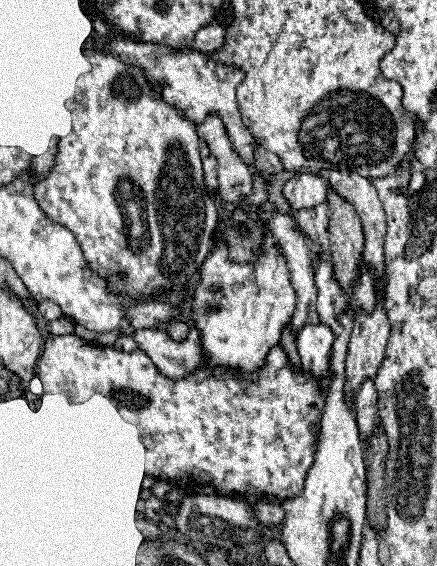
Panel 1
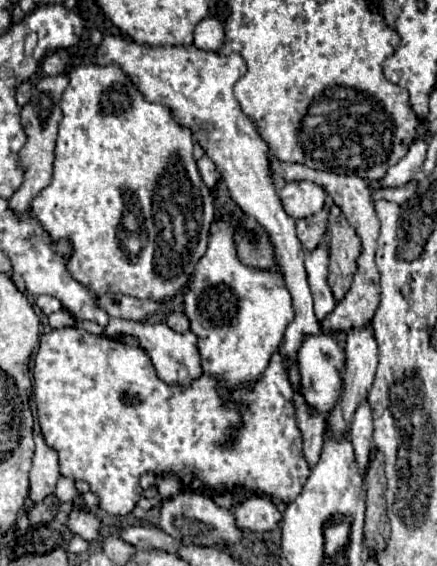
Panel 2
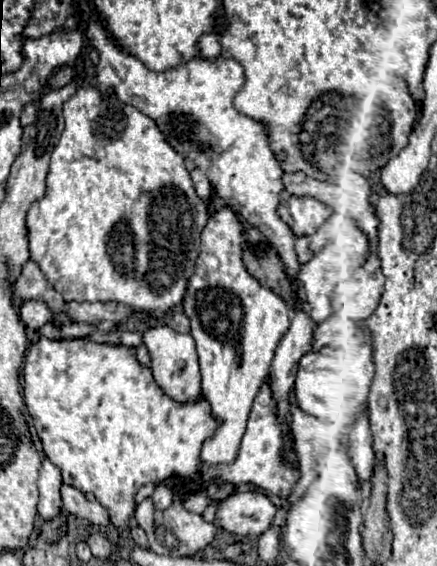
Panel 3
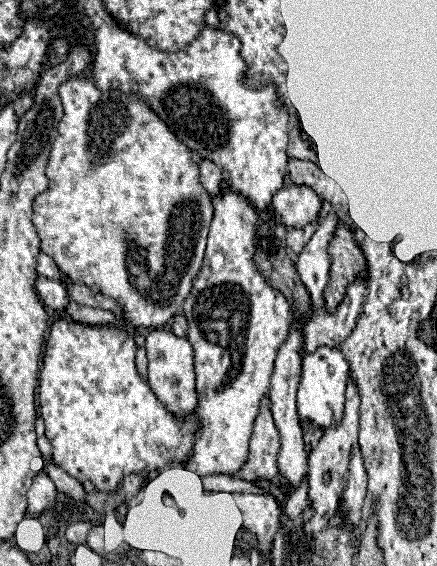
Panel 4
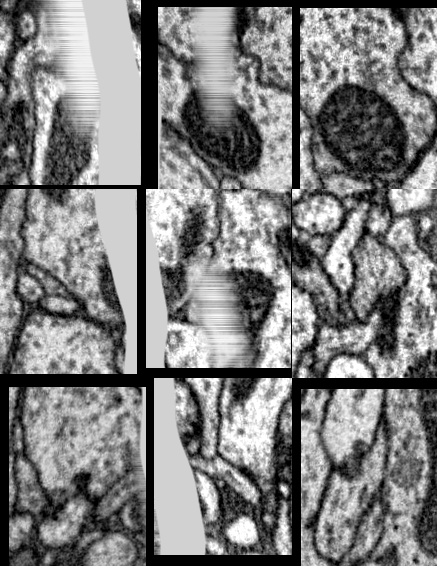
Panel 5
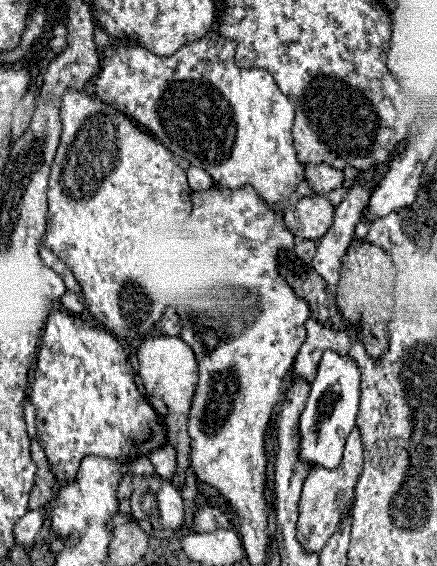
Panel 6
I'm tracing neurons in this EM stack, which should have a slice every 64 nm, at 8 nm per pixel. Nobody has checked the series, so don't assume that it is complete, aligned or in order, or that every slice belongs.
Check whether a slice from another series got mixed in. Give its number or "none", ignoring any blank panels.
none

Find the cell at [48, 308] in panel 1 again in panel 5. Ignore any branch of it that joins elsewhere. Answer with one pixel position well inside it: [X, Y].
[29, 287]

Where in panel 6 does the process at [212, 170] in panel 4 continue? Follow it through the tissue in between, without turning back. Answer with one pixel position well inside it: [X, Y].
[200, 180]

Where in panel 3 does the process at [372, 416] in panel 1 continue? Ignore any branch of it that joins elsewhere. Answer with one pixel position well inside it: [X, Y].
[361, 445]

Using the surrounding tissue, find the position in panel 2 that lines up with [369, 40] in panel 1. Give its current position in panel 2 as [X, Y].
[375, 43]

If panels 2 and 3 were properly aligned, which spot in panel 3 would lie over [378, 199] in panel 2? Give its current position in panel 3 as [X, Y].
[383, 195]

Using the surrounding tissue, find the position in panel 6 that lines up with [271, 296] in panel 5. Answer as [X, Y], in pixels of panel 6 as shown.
[259, 308]

